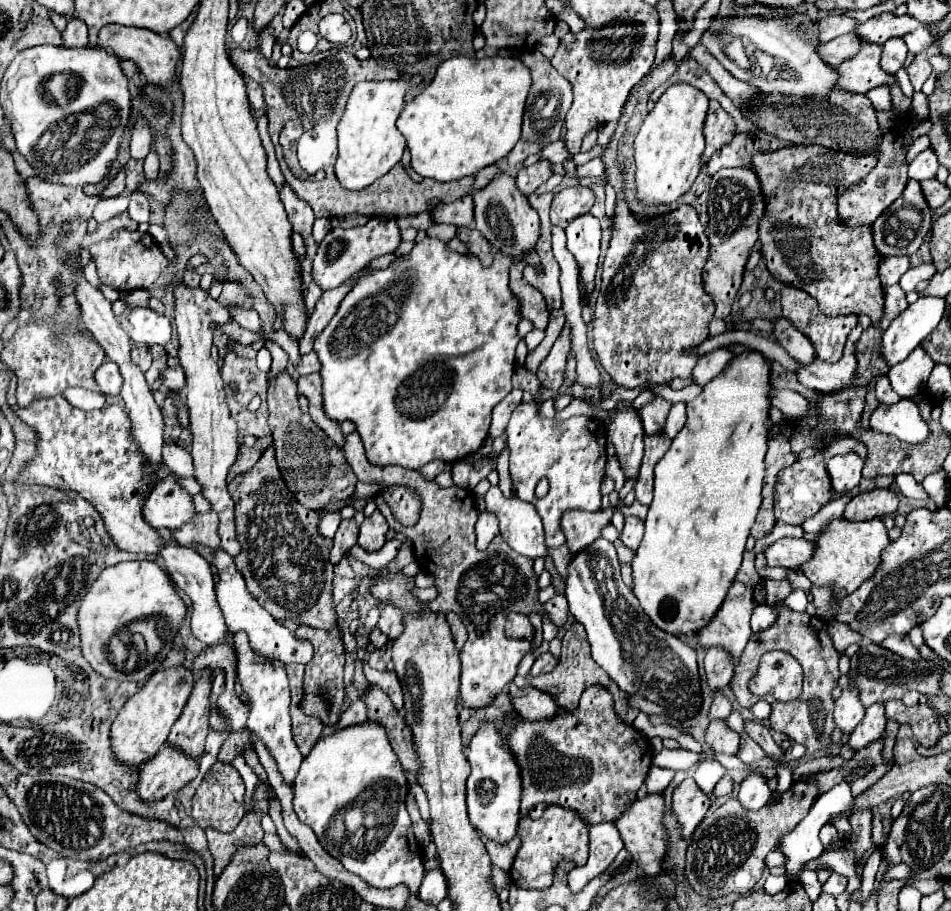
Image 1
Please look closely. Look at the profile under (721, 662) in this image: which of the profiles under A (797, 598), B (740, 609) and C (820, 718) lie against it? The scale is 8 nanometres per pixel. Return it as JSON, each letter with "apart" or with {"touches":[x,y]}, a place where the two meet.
{"A":"apart","B":{"touches":[725,649]},"C":{"touches":[733,673]}}

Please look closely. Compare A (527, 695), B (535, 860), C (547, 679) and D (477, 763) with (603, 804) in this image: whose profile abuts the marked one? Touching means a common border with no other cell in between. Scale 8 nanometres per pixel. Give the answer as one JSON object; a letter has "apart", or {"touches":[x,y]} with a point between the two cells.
{"A":{"touches":[541,717]},"B":{"touches":[572,810]},"C":{"touches":[612,702]},"D":{"touches":[520,777]}}

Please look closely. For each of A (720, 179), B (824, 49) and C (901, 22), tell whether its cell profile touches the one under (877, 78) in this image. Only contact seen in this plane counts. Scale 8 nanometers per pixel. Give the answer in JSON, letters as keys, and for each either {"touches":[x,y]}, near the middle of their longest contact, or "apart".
{"A":"apart","B":{"touches":[849,56]},"C":{"touches":[872,43]}}

